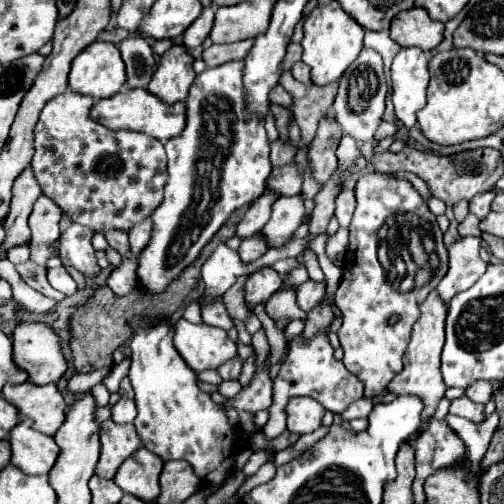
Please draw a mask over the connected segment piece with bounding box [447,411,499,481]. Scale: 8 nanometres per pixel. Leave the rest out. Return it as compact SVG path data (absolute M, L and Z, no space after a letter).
M495 411L487 421L479 423L479 425L475 425L465 418L451 417L451 415L447 415L447 423L453 427L453 431L457 431L457 435L467 445L469 463L471 463L469 473L467 473L467 481L469 481L481 471L481 459L485 457L491 437L499 427L499 413Z

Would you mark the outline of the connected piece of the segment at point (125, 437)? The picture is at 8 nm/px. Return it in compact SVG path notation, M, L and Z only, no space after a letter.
M107 419L101 425L101 457L97 463L97 475L101 479L113 479L119 465L139 449L141 441L133 423L115 423Z

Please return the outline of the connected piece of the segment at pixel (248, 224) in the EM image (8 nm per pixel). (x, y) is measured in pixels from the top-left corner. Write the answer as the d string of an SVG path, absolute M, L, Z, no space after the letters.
M265 193L265 195L261 195L261 197L251 205L251 209L245 213L245 217L241 219L241 223L237 225L235 237L239 237L239 239L247 239L247 237L251 237L253 233L261 231L263 225L269 221L273 201L275 201L275 195L273 195L273 193Z

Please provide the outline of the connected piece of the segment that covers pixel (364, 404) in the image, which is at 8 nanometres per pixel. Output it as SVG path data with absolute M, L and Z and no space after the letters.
M363 397L363 399L359 399L347 407L347 411L343 413L343 419L351 421L355 417L367 417L371 413L373 405L375 405L375 397Z

